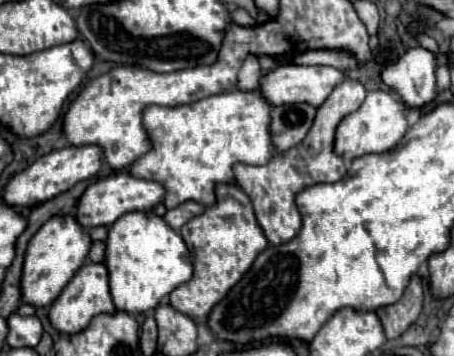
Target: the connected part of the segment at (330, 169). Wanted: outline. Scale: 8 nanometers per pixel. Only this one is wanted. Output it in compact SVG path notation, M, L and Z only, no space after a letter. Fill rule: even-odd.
M345 80L329 94L329 98L323 102L323 106L317 108L319 118L315 118L313 128L309 130L309 134L303 138L303 142L299 146L295 146L289 152L277 152L265 166L249 166L249 164L233 166L235 182L253 200L257 222L263 228L263 232L271 244L285 244L291 238L295 238L297 232L301 230L301 214L295 206L297 192L301 192L313 184L337 182L347 174L343 158L333 152L335 130L347 114L355 112L361 106L361 102L365 100L365 94L367 92L359 80Z

